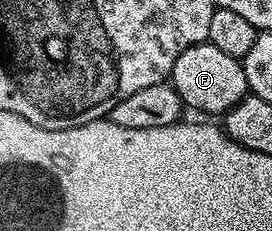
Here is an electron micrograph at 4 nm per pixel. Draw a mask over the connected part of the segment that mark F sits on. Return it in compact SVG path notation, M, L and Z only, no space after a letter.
M209 43L194 45L177 55L169 84L175 88L177 95L181 95L188 110L196 109L199 113L225 115L249 93L242 60L233 55L225 55L225 51Z

